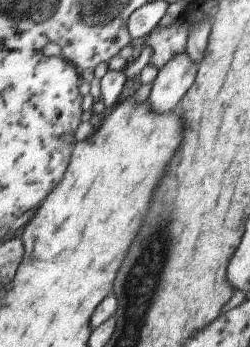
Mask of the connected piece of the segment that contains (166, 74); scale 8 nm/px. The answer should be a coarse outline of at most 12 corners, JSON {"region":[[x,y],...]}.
{"region":[[182,52],[157,69],[147,96],[154,114],[177,108],[198,63]]}

